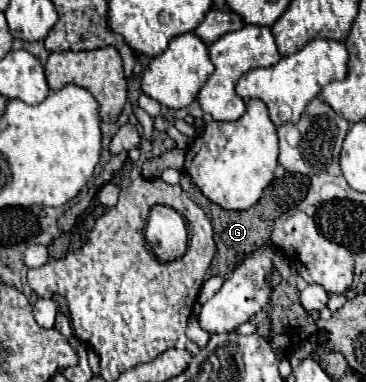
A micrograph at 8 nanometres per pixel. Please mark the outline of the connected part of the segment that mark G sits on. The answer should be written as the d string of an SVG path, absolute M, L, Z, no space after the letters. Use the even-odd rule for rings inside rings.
M182 174L180 178L180 186L182 190L186 190L186 194L200 206L206 210L206 214L210 216L210 222L212 222L212 228L214 228L214 242L216 242L216 256L210 264L210 270L208 270L208 276L228 276L234 266L238 264L238 256L240 256L240 262L246 258L248 252L256 250L258 246L266 244L270 240L270 234L272 234L272 224L274 220L296 208L296 204L306 196L306 190L308 190L308 178L302 176L302 174L286 174L282 178L276 178L272 180L272 184L264 190L264 196L258 200L258 204L254 204L250 210L244 210L244 212L228 212L228 210L222 210L218 204L212 204L208 202L200 192L198 188L190 182L190 178L186 174Z

